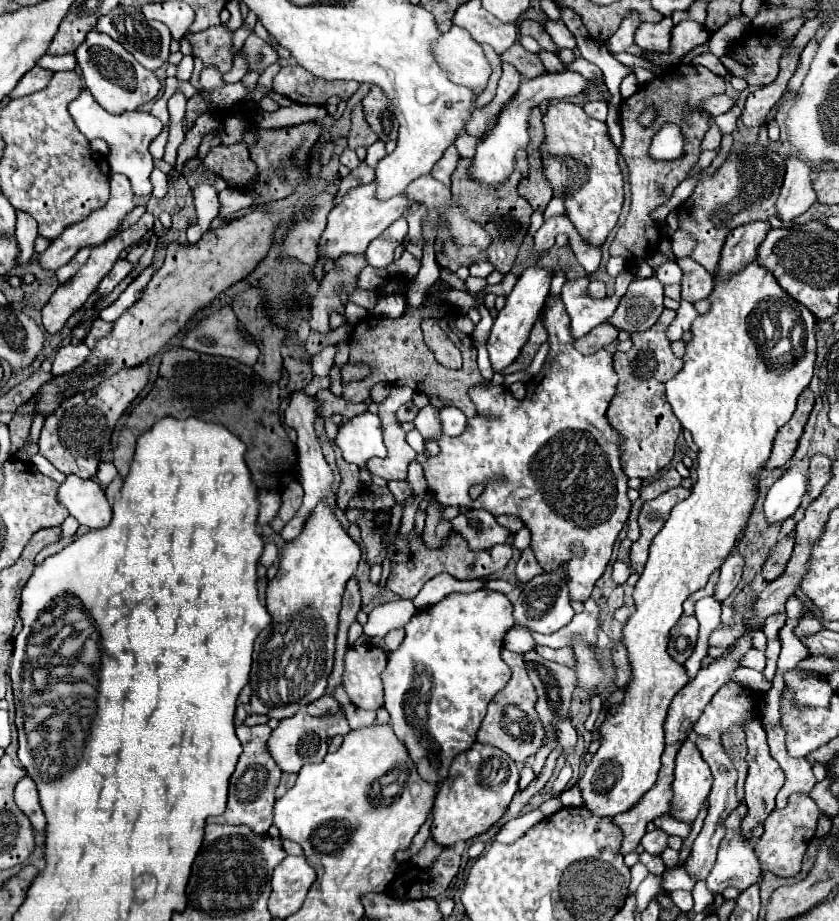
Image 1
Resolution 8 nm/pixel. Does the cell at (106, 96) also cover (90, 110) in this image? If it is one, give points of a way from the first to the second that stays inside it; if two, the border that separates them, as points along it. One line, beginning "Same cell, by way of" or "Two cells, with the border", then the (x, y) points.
Two cells, with the border (84, 87), (87, 87), (93, 98), (111, 114), (122, 114), (126, 111), (140, 109)

